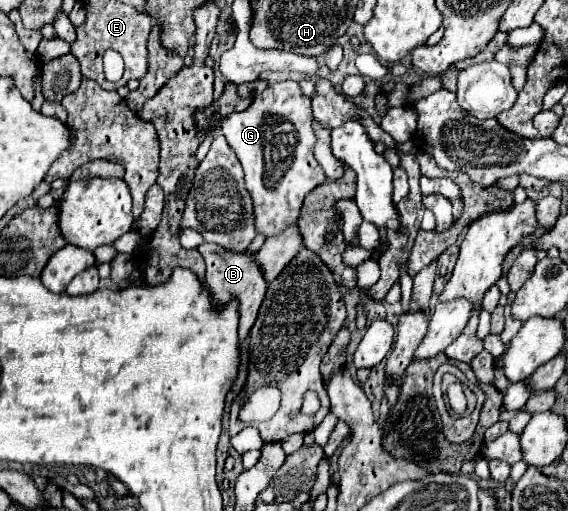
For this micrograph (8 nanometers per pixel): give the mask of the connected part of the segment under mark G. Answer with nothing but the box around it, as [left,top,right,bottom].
[222,82,326,236]

